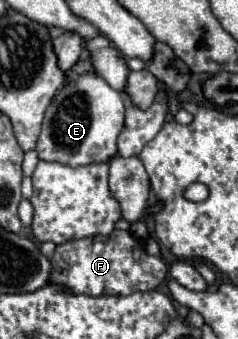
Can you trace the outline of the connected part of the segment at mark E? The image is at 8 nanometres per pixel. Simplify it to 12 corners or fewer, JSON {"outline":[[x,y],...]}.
{"outline":[[101,76],[63,86],[35,152],[71,168],[109,162],[125,102]]}

